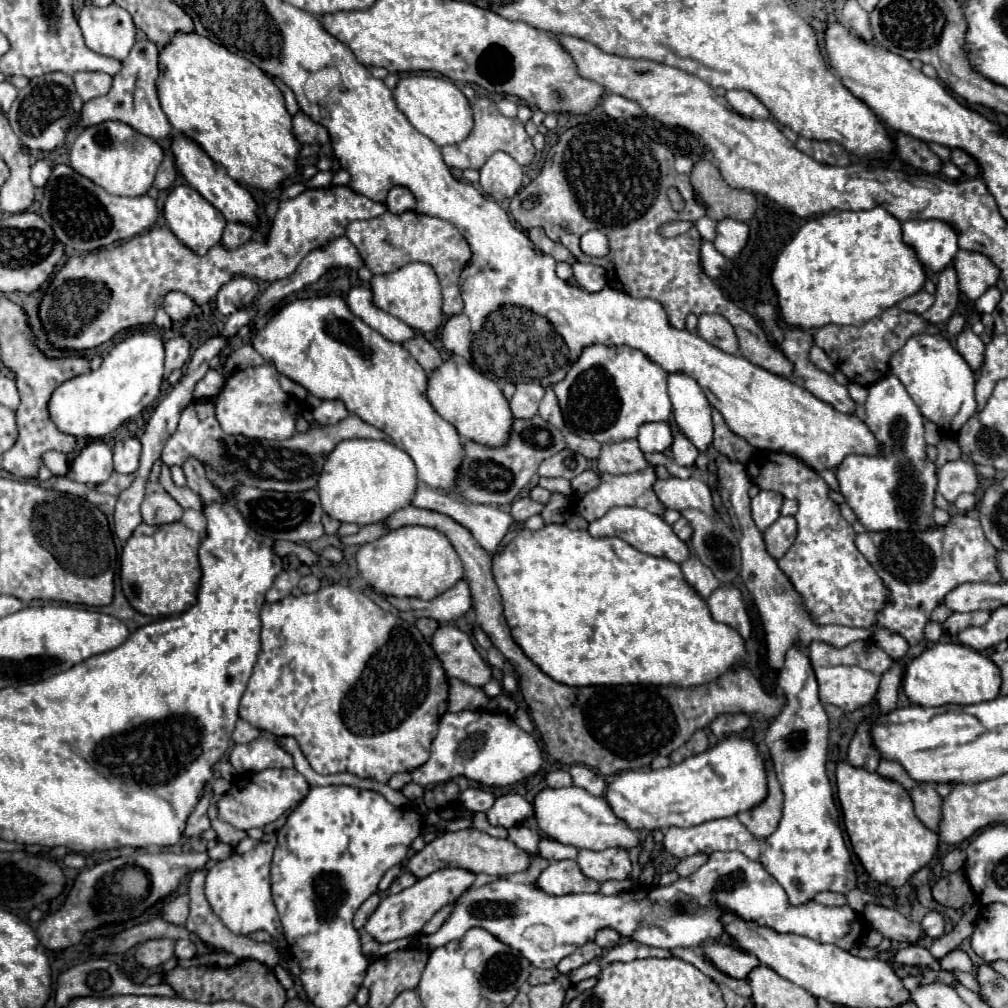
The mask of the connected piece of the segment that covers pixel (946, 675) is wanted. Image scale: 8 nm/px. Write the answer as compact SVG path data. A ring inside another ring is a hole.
M934 643L922 655L912 659L904 673L904 695L912 705L938 707L938 705L972 705L998 697L1000 671L978 651L960 643Z

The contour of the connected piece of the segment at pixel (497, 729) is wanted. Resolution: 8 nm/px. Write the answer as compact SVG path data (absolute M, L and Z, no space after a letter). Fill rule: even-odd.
M462 709L458 713L444 713L444 717L440 719L438 735L432 741L430 759L410 775L412 781L422 787L444 783L460 775L486 787L506 787L534 775L540 765L542 751L536 739L524 733L510 715L500 711L484 713L482 709Z

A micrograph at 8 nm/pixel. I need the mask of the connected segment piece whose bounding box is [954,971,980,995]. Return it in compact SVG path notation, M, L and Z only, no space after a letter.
M954 971L954 975L956 975L956 979L964 985L964 987L968 987L970 991L974 991L974 993L978 993L980 995L980 985L978 985L978 981L976 981L976 977L972 975L972 973L962 973L962 971Z

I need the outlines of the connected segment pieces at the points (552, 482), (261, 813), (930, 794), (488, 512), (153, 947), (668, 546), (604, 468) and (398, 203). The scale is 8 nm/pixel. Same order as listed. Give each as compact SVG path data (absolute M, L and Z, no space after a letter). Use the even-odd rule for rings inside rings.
M540 479L540 487L548 489L548 491L554 491L554 493L562 493L562 495L570 495L572 493L572 487L570 487L570 481L568 479Z
M294 767L290 769L264 769L258 773L242 773L232 779L232 787L218 799L218 819L224 823L230 823L236 829L252 829L252 827L264 827L272 821L276 821L286 811L294 809L300 799L308 793L310 785L306 783L304 775L298 773Z
M922 783L922 785L916 785L912 791L910 791L910 797L914 801L914 809L916 809L916 815L918 819L930 829L930 831L936 831L940 829L940 821L942 821L942 803L944 799L936 793L936 789L928 783Z
M418 485L416 489L416 495L412 499L412 505L414 507L422 507L422 509L432 509L432 511L440 511L448 517L452 517L454 521L458 521L460 525L464 525L466 529L470 529L470 533L476 537L476 541L488 551L488 553L496 553L498 545L502 543L502 539L508 535L514 519L510 513L502 511L502 509L496 509L496 507L490 507L490 505L478 505L478 503L466 503L466 501L458 501L456 497L450 497L448 493L442 493L442 491L436 491L436 489L430 489L426 485Z
M174 939L144 941L136 947L136 961L146 969L154 969L174 955L174 945L176 945Z
M614 507L604 517L592 521L588 527L588 533L592 537L620 537L622 541L626 541L628 545L632 545L634 549L646 555L668 557L674 563L684 563L690 557L688 545L672 531L672 527L660 515L654 515L640 507Z
M636 439L620 441L602 445L602 453L598 457L598 471L600 473L612 473L612 475L628 475L638 473L650 467L644 453L640 451Z
M392 187L386 199L386 207L392 213L404 213L404 211L412 211L416 205L414 195L406 189L406 187Z

